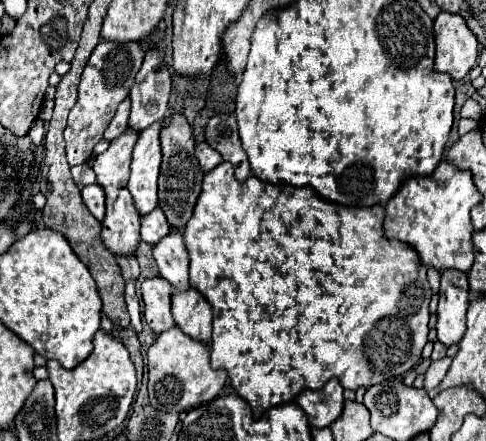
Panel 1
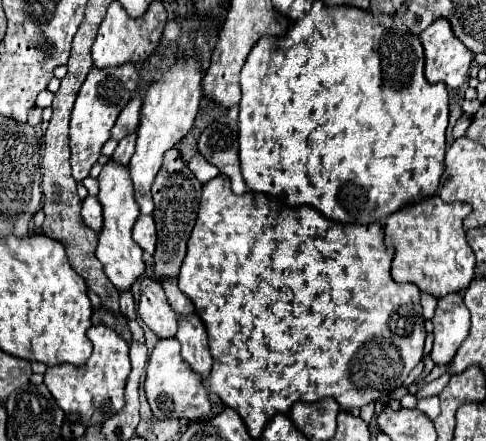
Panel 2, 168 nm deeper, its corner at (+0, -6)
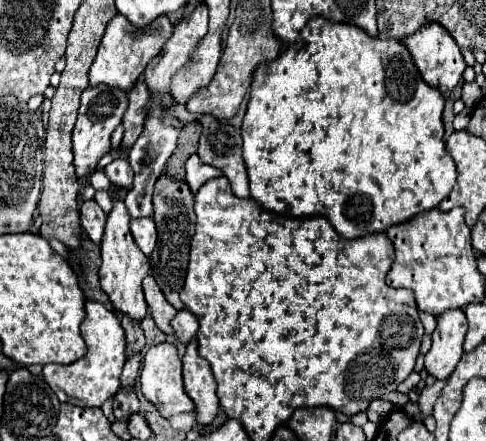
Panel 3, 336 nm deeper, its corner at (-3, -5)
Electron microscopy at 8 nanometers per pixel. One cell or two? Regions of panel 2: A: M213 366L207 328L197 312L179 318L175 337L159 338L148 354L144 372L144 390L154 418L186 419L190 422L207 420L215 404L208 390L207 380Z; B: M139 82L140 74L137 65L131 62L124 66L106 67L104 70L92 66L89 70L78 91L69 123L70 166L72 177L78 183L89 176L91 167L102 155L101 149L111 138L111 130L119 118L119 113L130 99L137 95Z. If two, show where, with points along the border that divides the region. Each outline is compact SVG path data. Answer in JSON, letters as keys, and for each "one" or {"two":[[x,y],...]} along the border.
{"A":{"two":[[174,337],[178,340],[180,356],[206,381]]},"B":"one"}

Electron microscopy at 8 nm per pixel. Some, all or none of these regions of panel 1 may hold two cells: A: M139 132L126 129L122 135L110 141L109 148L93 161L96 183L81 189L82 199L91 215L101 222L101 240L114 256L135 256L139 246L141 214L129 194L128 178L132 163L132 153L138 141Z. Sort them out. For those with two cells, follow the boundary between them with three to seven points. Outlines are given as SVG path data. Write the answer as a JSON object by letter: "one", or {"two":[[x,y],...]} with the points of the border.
{"A":{"two":[[96,181],[102,188],[105,198],[104,215],[101,221]]}}

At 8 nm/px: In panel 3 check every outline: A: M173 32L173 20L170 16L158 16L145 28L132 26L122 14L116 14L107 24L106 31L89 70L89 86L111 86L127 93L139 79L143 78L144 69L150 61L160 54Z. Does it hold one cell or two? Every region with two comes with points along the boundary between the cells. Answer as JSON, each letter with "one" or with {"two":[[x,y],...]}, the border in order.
{"A":"one"}

